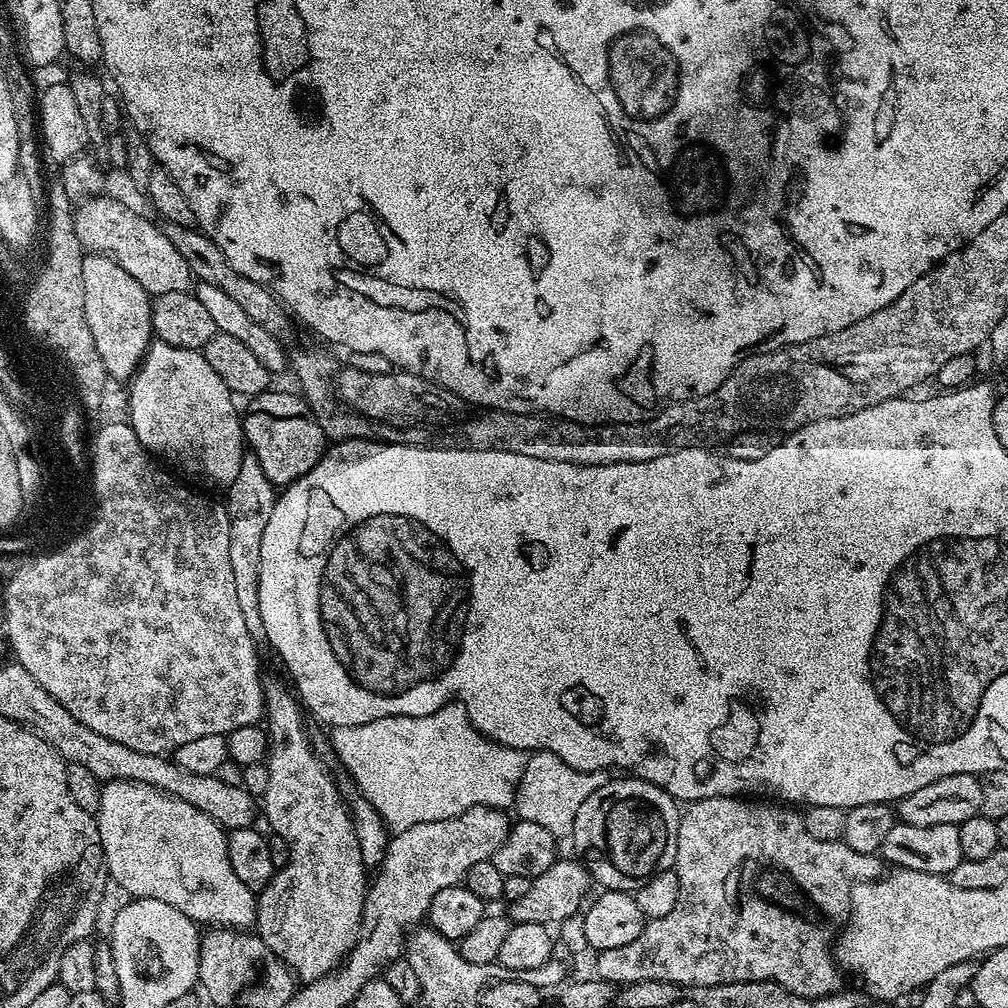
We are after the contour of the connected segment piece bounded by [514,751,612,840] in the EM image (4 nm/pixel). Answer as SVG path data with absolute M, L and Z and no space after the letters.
M550 751L531 753L528 757L525 773L518 784L515 815L522 820L536 822L549 830L557 839L564 840L571 837L574 818L578 809L590 794L608 784L612 778L611 773L602 771L574 770L570 764L564 762L560 755Z

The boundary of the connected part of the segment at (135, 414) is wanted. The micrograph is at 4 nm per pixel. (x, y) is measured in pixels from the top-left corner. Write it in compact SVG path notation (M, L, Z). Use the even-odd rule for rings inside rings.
M154 342L148 348L136 375L132 377L130 387L132 393L128 396L128 412L132 416L128 416L138 442L142 442L142 446L161 461L169 460L174 467L181 468L186 475L193 476L204 484L217 484L220 490L228 489L246 455L244 426L241 413L236 413L237 401L234 394L228 389L226 382L222 382L222 378L214 374L203 351Z

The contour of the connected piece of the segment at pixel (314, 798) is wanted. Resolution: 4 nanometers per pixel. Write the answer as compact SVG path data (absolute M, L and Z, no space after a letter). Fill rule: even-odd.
M265 679L264 711L266 713L266 721L268 720L268 724L266 723L266 731L268 733L270 747L268 749L266 763L268 765L268 773L270 774L270 786L266 786L262 797L262 816L263 819L264 816L268 819L269 826L288 843L288 861L286 861L285 864L283 861L282 866L277 867L276 872L272 875L272 881L258 894L254 928L260 940L266 942L266 946L270 950L274 950L276 957L278 957L285 966L291 968L293 973L295 973L301 981L307 982L309 980L322 978L327 972L333 972L335 968L341 967L348 953L351 952L352 948L356 945L356 940L360 936L360 919L364 917L364 893L366 891L366 876L364 880L364 871L366 871L366 865L362 858L362 850L358 846L356 831L352 825L349 805L346 803L346 800L344 804L343 798L340 797L339 790L336 789L335 782L328 777L328 772L324 769L323 762L316 757L316 752L312 749L311 742L308 741L308 732L304 729L305 713L302 711L302 705L299 699L294 695L293 689L289 687L289 685L287 688L280 680Z

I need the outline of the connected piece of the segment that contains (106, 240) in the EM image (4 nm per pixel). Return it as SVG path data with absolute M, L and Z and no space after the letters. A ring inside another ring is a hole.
M106 195L87 197L75 207L73 218L75 234L82 248L114 257L128 274L141 283L149 295L157 297L164 293L191 289L194 277L189 263L153 219L136 214Z

